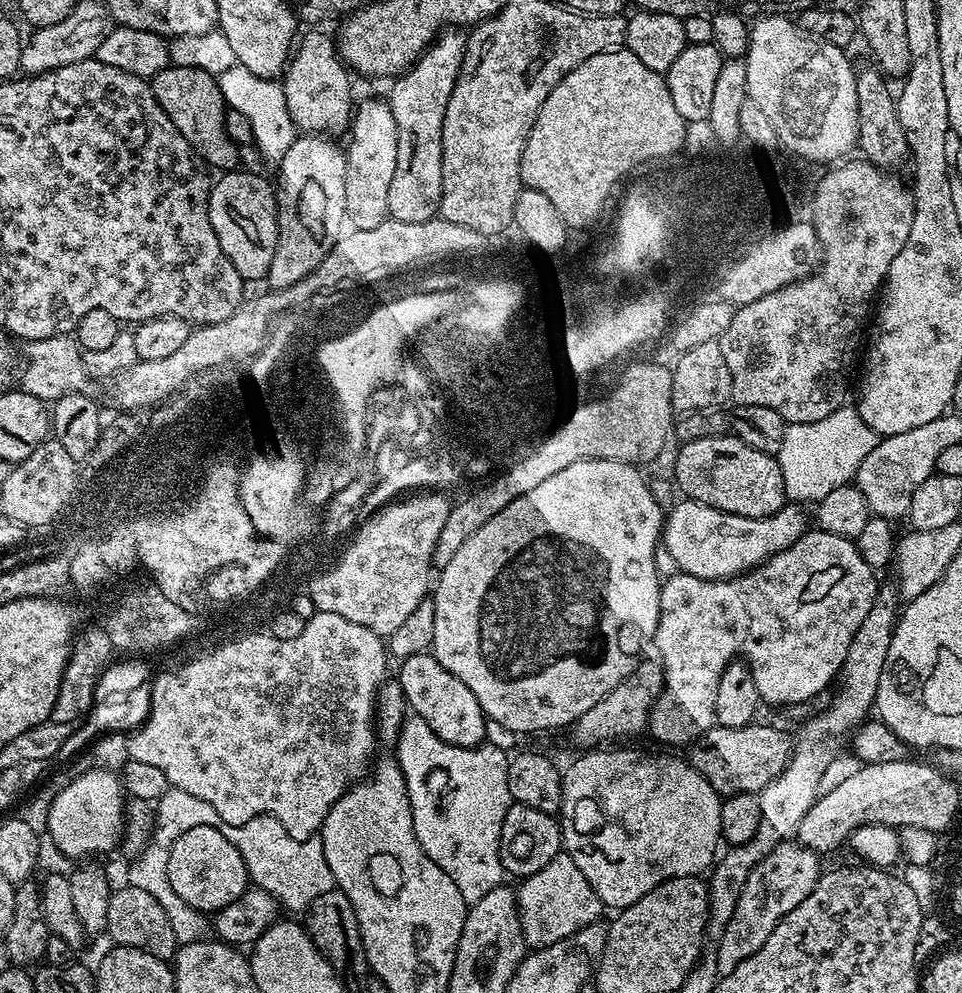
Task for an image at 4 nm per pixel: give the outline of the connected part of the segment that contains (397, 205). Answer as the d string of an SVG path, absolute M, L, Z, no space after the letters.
M463 31L441 32L404 75L391 81L392 93L387 93L386 99L394 114L394 122L401 130L406 130L406 150L401 151L400 161L394 170L394 182L390 182L388 215L391 219L402 222L437 219L444 194L442 126L469 42L469 37L460 32Z

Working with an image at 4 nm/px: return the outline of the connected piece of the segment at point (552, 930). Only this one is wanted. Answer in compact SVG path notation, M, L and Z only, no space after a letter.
M566 854L546 862L542 870L523 877L519 884L520 888L515 889L515 894L520 925L524 931L525 945L533 949L550 946L562 938L574 935L579 928L601 919L602 905L598 894L594 894L590 882L586 882L586 874L582 874L582 870L578 870L578 866L574 866Z

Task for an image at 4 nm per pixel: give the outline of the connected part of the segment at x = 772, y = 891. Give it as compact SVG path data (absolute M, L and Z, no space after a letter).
M751 873L750 878L746 878L746 886L738 898L738 906L734 906L730 922L718 937L717 944L720 945L715 945L717 973L720 976L730 974L730 970L734 970L738 962L757 952L766 938L770 938L778 922L782 922L782 918L790 914L790 910L794 910L794 906L798 906L802 898L812 893L816 882L812 876L755 876Z

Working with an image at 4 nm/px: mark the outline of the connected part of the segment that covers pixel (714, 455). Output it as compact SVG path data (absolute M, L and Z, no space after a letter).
M731 435L686 440L676 456L676 484L690 500L742 518L766 518L785 507L784 479L775 455L754 450Z

